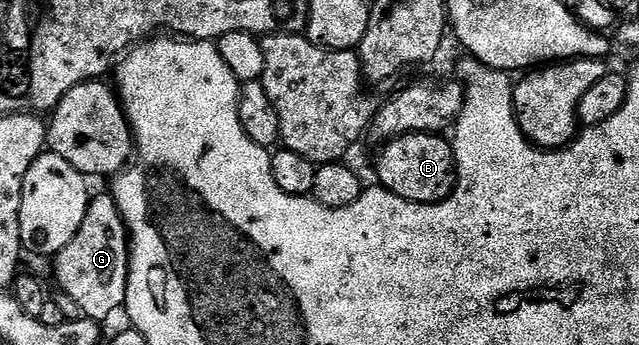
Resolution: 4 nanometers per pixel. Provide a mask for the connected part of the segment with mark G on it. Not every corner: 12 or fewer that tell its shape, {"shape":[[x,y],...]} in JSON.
{"shape":[[110,192],[56,253],[58,288],[106,322],[127,304],[131,246]]}

